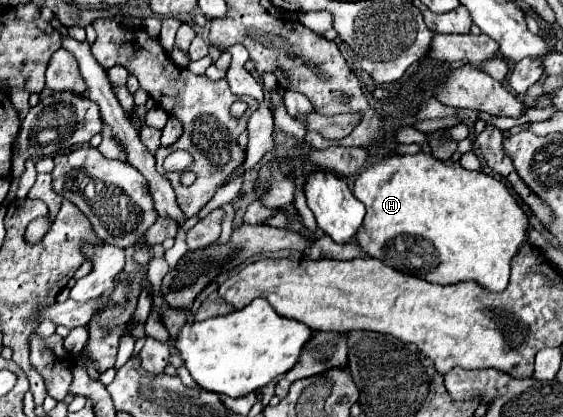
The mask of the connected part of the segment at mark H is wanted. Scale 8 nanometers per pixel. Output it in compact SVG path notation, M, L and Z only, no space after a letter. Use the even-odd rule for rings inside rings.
M428 153L396 155L368 165L354 183L354 197L366 205L364 223L356 235L358 245L396 271L430 283L474 281L488 291L502 293L508 287L512 257L528 243L530 217L502 181L482 171L462 169L458 161L434 159Z

